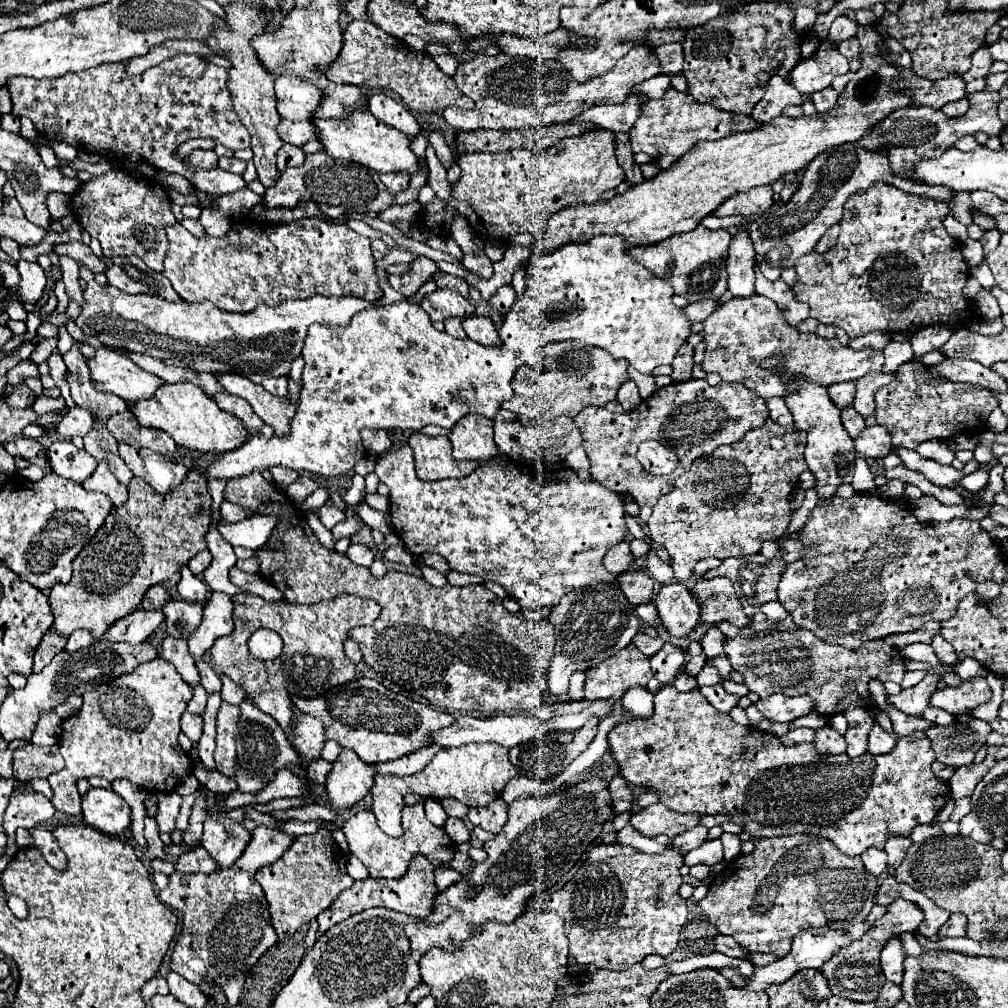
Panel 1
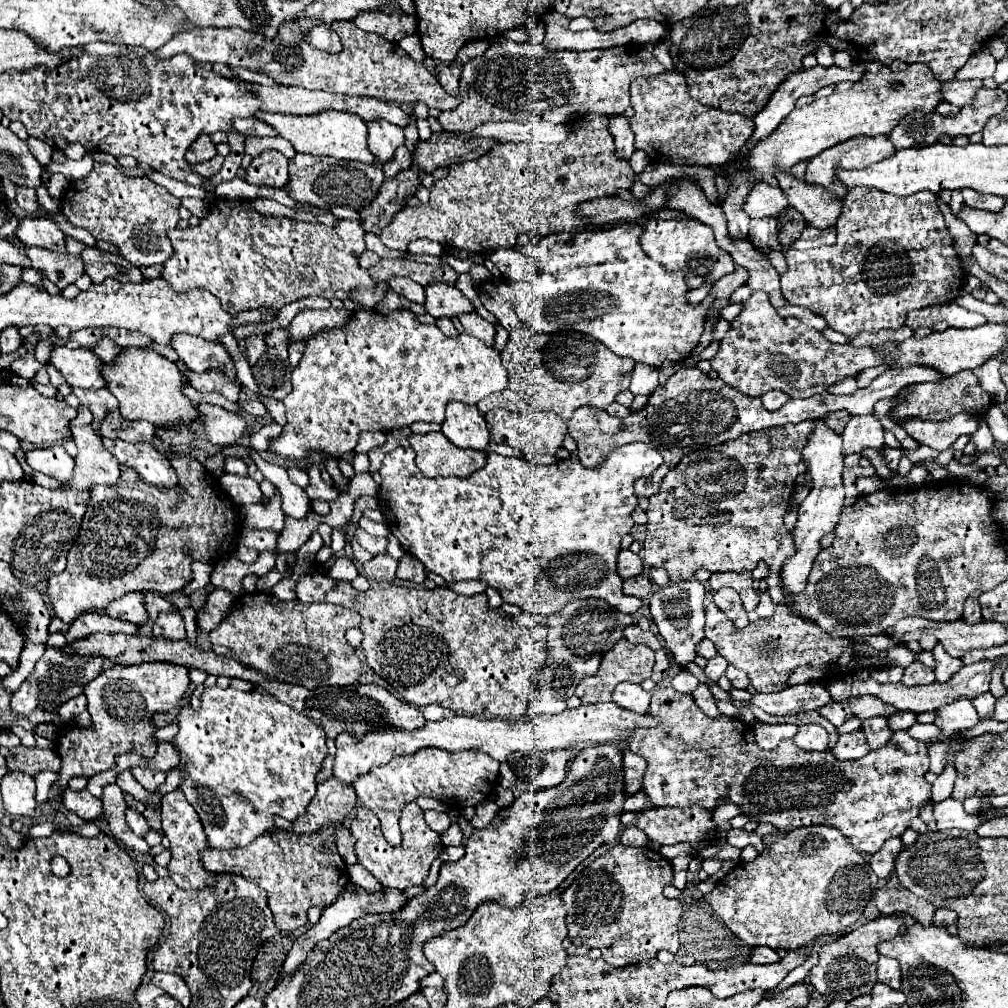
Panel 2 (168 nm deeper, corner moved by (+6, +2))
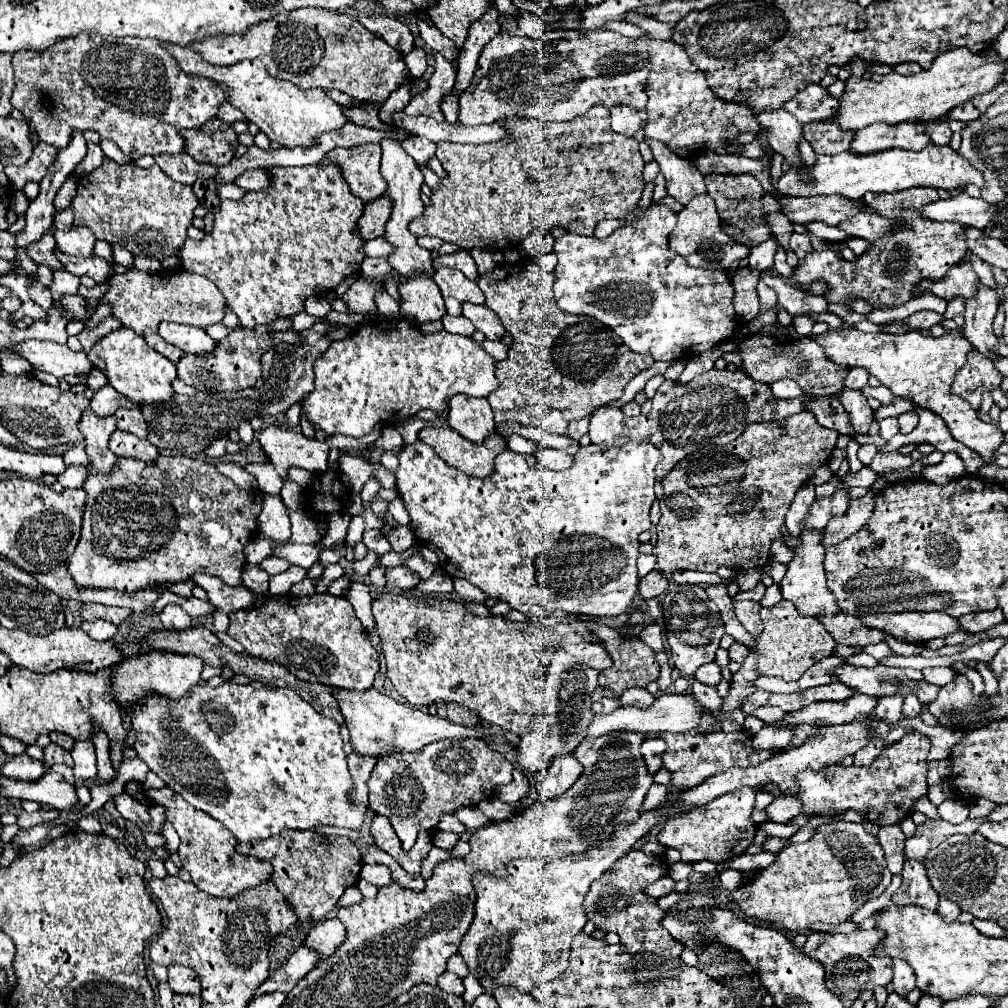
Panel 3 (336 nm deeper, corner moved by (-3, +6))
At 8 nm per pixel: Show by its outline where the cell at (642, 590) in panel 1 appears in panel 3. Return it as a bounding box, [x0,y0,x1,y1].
[639,571,669,601]

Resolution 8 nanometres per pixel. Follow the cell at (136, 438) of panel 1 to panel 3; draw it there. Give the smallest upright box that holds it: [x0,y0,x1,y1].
[115,407,149,439]

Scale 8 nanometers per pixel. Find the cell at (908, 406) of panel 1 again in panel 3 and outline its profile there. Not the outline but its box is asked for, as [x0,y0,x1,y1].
[951,351,1003,411]

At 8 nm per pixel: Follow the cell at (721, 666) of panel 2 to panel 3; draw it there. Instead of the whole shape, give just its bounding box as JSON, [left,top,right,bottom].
[729,643,749,663]

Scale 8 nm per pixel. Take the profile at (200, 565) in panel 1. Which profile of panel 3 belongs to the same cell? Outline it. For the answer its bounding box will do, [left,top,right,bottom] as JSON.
[157,579,195,597]

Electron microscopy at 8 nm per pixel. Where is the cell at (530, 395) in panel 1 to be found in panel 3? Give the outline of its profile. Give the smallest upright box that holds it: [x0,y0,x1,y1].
[477,259,653,421]

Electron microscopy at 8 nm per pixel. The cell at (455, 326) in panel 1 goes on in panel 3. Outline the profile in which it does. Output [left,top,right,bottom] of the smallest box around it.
[443,315,473,337]

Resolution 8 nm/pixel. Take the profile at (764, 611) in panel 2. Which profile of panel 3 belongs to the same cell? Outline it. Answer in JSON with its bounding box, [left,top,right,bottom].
[761,583,783,607]

